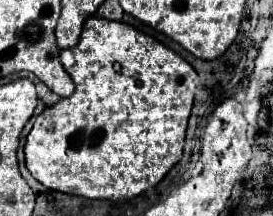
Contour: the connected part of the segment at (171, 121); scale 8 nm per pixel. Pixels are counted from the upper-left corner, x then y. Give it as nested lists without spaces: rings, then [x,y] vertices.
[[[91,16],[77,46],[61,50],[61,62],[75,82],[75,92],[45,108],[25,142],[27,170],[49,190],[91,200],[129,200],[159,184],[181,160],[197,72],[179,54],[129,24]]]

